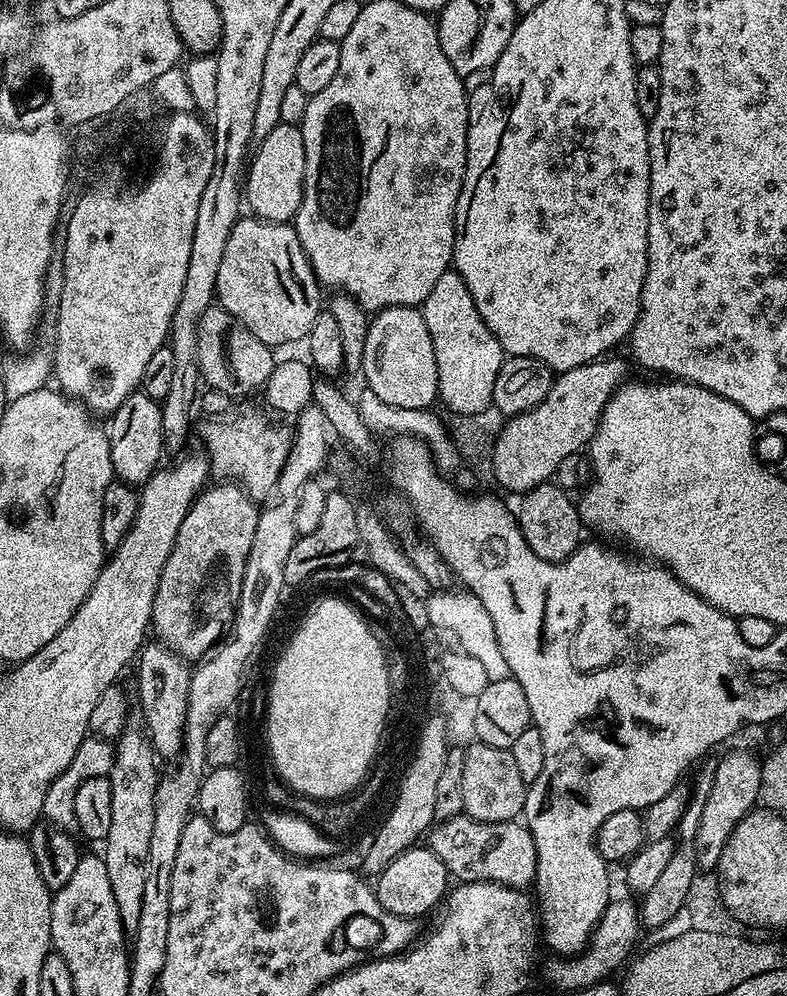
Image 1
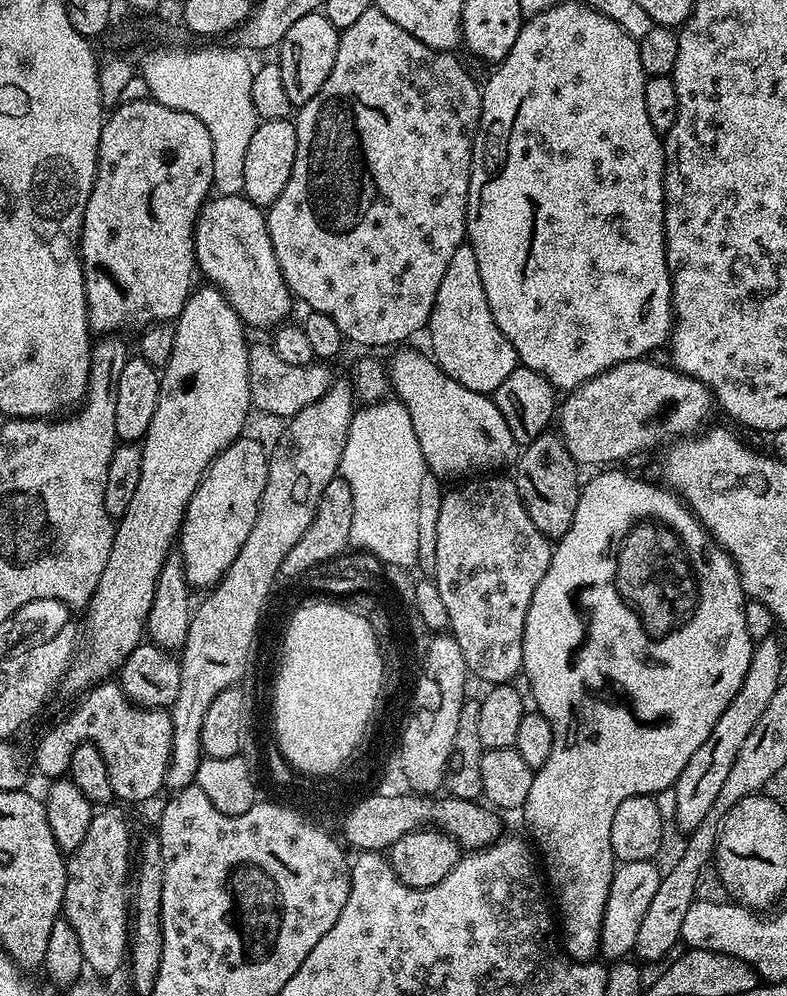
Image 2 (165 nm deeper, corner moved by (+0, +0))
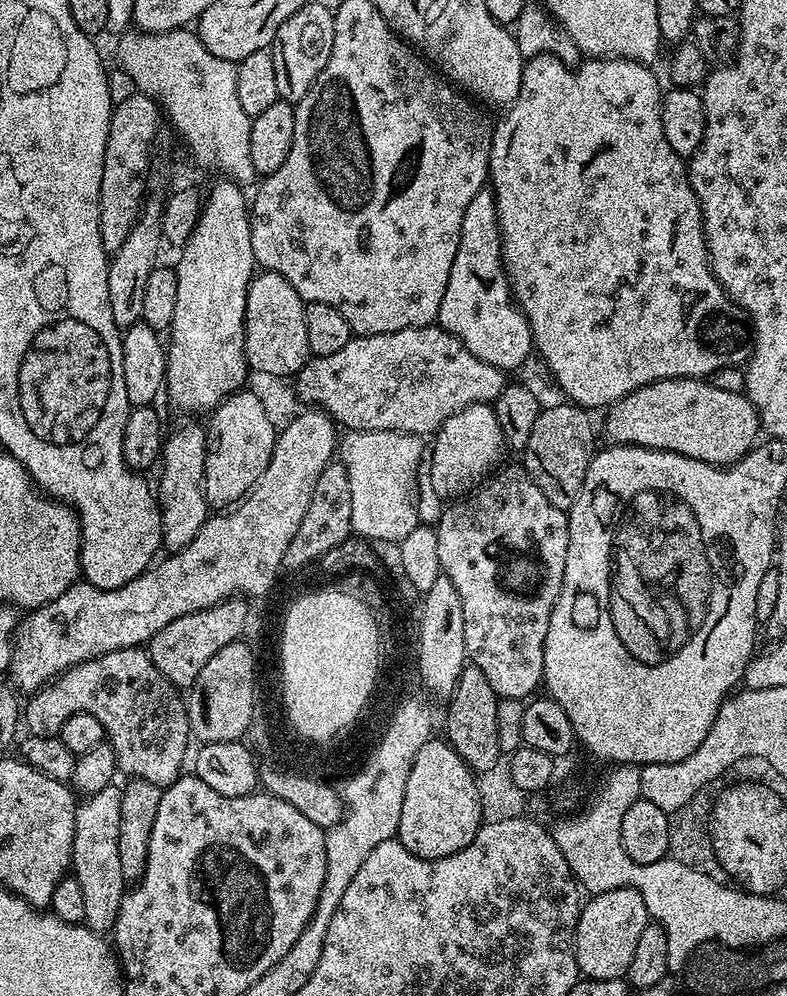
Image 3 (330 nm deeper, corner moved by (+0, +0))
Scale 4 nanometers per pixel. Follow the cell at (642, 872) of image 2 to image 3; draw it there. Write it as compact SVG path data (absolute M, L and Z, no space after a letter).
M633 888L597 892L590 900L581 907L576 927L576 961L580 975L590 980L627 977L638 938L650 923L646 902L642 902L642 894Z

